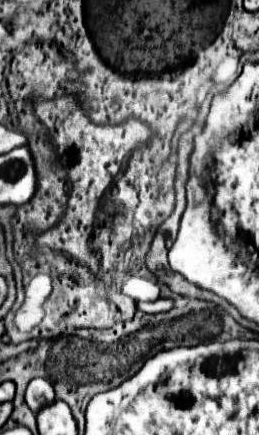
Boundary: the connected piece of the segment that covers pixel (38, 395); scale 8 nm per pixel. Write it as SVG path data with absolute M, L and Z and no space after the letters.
M32 379L26 389L26 405L32 409L32 413L38 413L44 405L50 405L56 399L54 387L46 379Z

